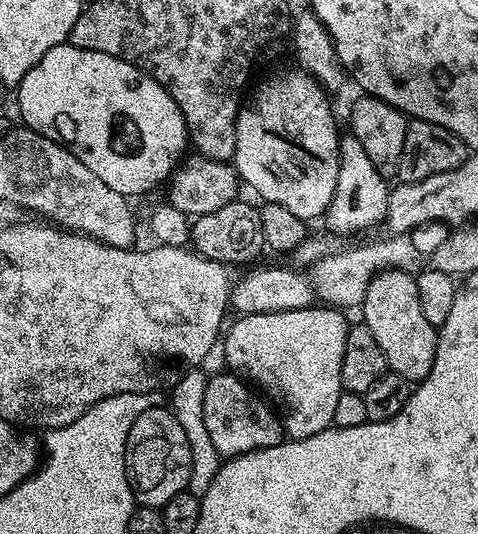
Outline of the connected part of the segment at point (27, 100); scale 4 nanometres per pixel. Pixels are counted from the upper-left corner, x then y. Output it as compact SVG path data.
M63 44L44 52L16 87L18 110L29 129L73 152L84 168L96 172L108 188L133 196L146 194L165 183L188 150L186 121L172 96L140 68L108 56Z

